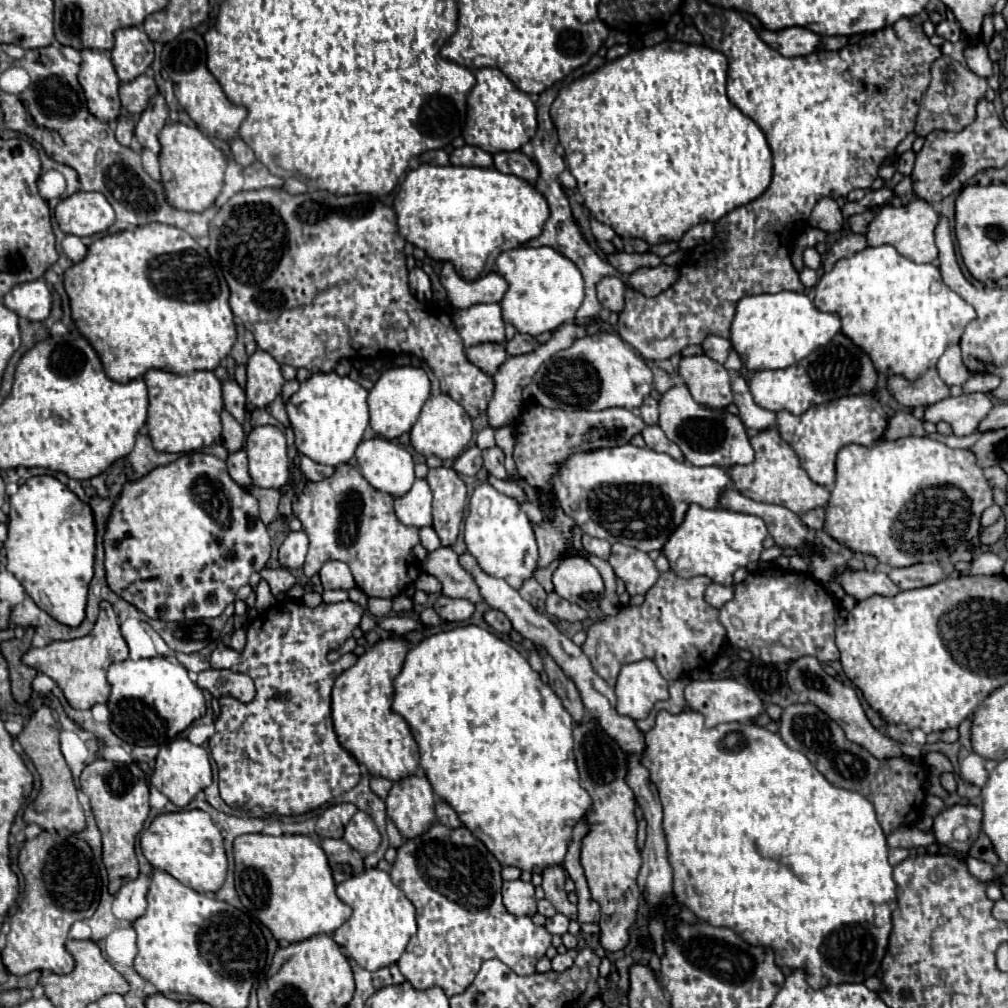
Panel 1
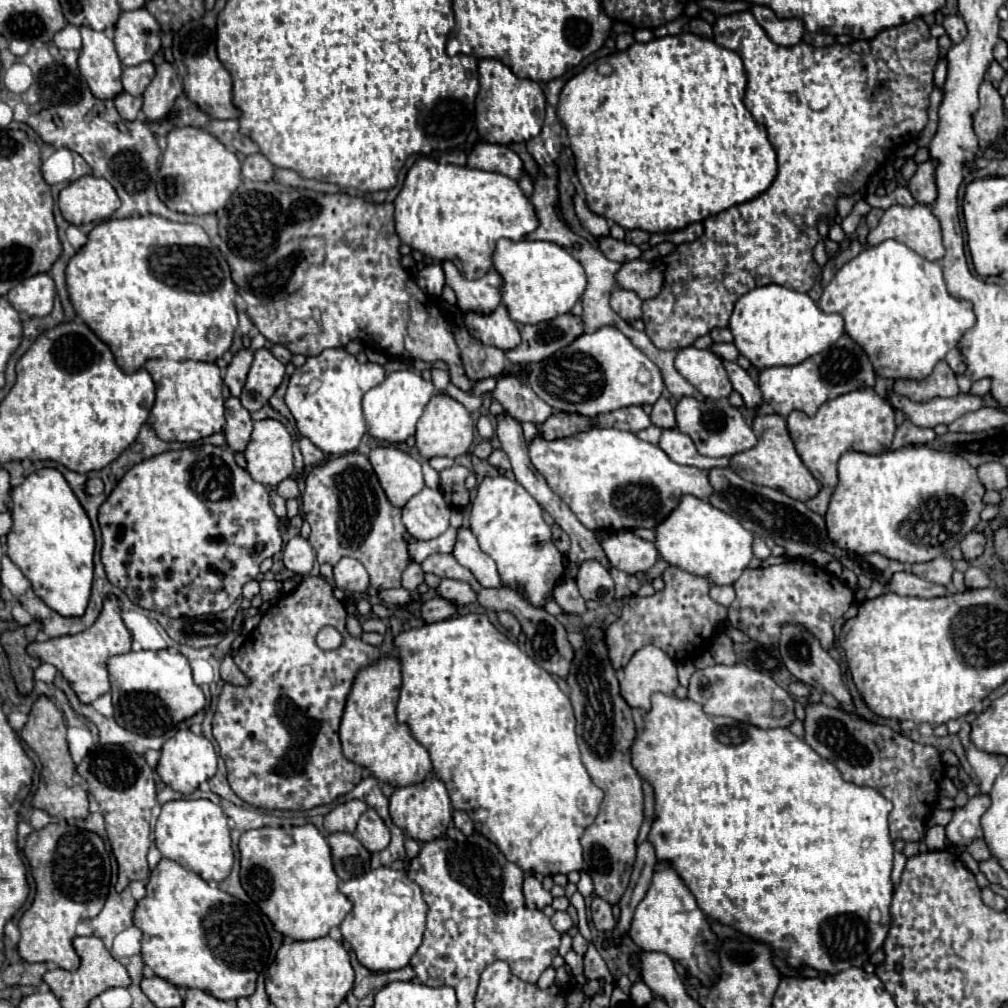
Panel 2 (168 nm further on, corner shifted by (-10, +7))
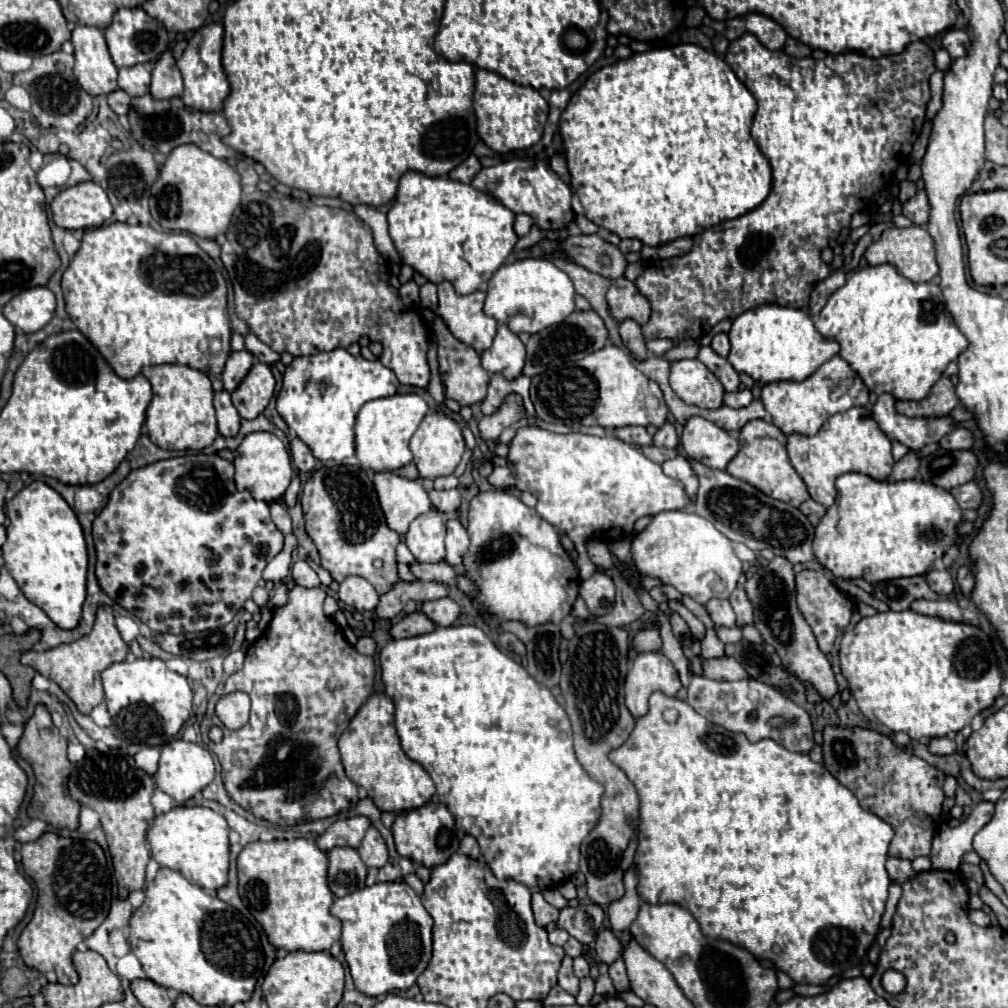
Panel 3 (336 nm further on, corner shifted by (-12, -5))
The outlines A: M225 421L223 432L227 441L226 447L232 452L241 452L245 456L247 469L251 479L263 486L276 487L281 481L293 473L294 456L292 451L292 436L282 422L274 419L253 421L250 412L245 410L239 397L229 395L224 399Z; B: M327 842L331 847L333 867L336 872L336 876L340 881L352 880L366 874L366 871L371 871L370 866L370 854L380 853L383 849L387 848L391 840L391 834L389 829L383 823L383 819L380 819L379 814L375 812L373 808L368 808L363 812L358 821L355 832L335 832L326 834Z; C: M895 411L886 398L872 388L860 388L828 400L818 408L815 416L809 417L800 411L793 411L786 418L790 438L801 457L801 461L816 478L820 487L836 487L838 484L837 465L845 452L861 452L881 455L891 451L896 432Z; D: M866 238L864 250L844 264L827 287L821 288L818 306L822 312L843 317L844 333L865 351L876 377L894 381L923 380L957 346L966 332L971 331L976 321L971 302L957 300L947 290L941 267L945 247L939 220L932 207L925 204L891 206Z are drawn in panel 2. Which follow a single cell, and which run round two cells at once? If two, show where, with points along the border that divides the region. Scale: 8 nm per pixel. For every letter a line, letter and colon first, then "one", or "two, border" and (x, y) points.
A: two, border (254, 421), (249, 439), (242, 452)
B: two, border (354, 834), (354, 837), (370, 853)
C: one
D: two, border (866, 245), (876, 245), (892, 238), (904, 243), (921, 256), (940, 262)

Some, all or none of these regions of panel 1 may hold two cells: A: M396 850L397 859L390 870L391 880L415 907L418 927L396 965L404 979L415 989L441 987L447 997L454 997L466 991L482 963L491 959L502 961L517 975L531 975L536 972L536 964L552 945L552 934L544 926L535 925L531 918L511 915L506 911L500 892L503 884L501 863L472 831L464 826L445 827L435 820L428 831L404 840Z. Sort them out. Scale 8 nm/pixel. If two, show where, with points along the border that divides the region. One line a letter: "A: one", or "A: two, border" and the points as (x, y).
A: one

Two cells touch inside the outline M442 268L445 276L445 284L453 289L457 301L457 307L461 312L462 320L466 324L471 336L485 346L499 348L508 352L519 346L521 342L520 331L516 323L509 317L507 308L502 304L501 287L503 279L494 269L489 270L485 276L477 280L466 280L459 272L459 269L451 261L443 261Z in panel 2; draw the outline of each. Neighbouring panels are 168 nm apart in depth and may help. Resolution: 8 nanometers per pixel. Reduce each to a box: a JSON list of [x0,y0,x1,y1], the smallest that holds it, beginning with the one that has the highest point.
[[443,261,503,315],[461,303,522,352]]

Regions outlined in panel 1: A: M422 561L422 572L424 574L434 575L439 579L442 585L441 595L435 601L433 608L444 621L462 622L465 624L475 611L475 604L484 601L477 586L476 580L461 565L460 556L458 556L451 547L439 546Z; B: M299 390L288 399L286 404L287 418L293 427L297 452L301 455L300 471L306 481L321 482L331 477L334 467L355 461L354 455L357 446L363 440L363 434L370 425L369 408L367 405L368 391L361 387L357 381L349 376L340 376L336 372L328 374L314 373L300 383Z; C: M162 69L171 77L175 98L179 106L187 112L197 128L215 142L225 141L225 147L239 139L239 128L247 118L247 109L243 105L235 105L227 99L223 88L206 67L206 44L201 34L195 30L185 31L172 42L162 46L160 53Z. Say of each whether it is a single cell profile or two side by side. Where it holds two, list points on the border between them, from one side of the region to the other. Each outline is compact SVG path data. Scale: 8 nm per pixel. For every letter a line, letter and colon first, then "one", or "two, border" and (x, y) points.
A: two, border (441, 595), (468, 598), (474, 604)
B: two, border (301, 455), (304, 454), (316, 462), (330, 465), (333, 468)
C: one

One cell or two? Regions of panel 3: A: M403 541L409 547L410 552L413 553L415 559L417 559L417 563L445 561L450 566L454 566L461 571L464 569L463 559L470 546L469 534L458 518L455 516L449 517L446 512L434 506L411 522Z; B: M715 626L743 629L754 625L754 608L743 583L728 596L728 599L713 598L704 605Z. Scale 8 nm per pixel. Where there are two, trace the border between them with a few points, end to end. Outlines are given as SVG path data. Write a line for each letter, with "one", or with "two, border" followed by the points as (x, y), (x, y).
A: two, border (450, 517), (445, 525), (445, 537), (443, 540), (444, 560)
B: two, border (728, 598), (735, 615), (736, 626)

